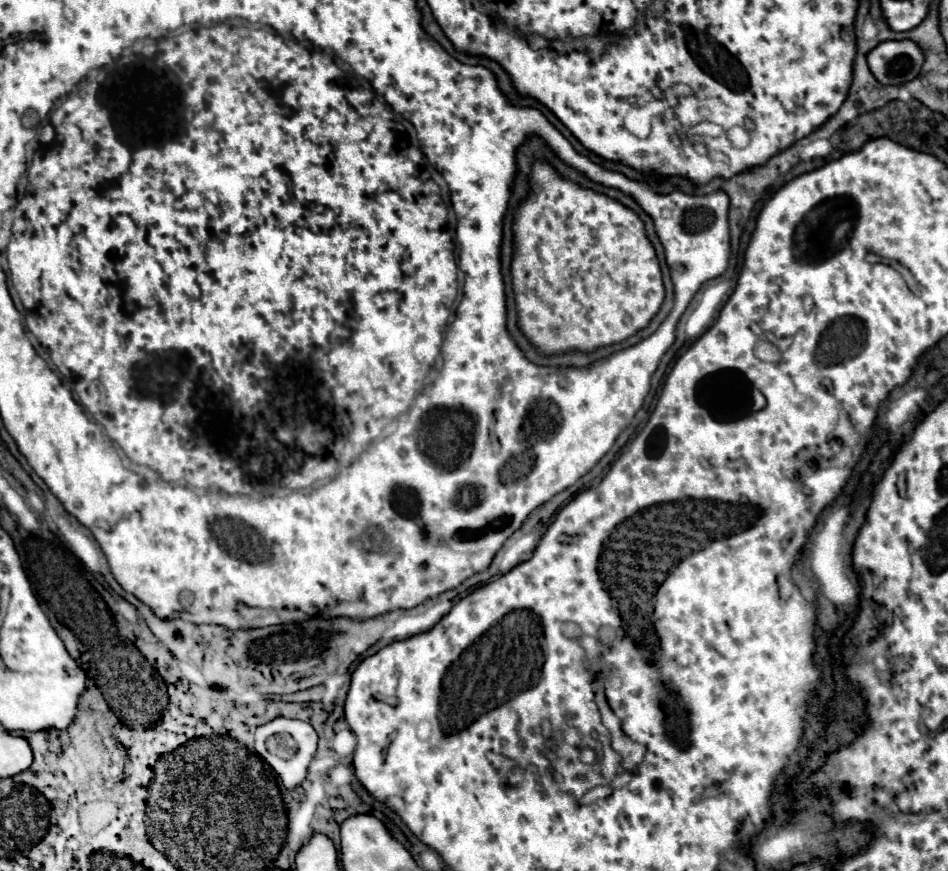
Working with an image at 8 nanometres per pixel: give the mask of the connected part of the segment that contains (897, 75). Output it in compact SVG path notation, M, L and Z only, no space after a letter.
M912 40L880 42L868 54L868 66L884 86L902 86L918 76L924 64L922 50Z

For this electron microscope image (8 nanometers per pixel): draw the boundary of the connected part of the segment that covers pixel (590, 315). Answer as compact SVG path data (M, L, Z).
M536 160L528 182L530 192L520 202L512 220L514 254L510 264L518 328L524 338L540 354L560 356L568 352L594 352L596 348L622 342L648 326L664 302L664 284L656 252L640 216L604 194L562 178L548 162Z

